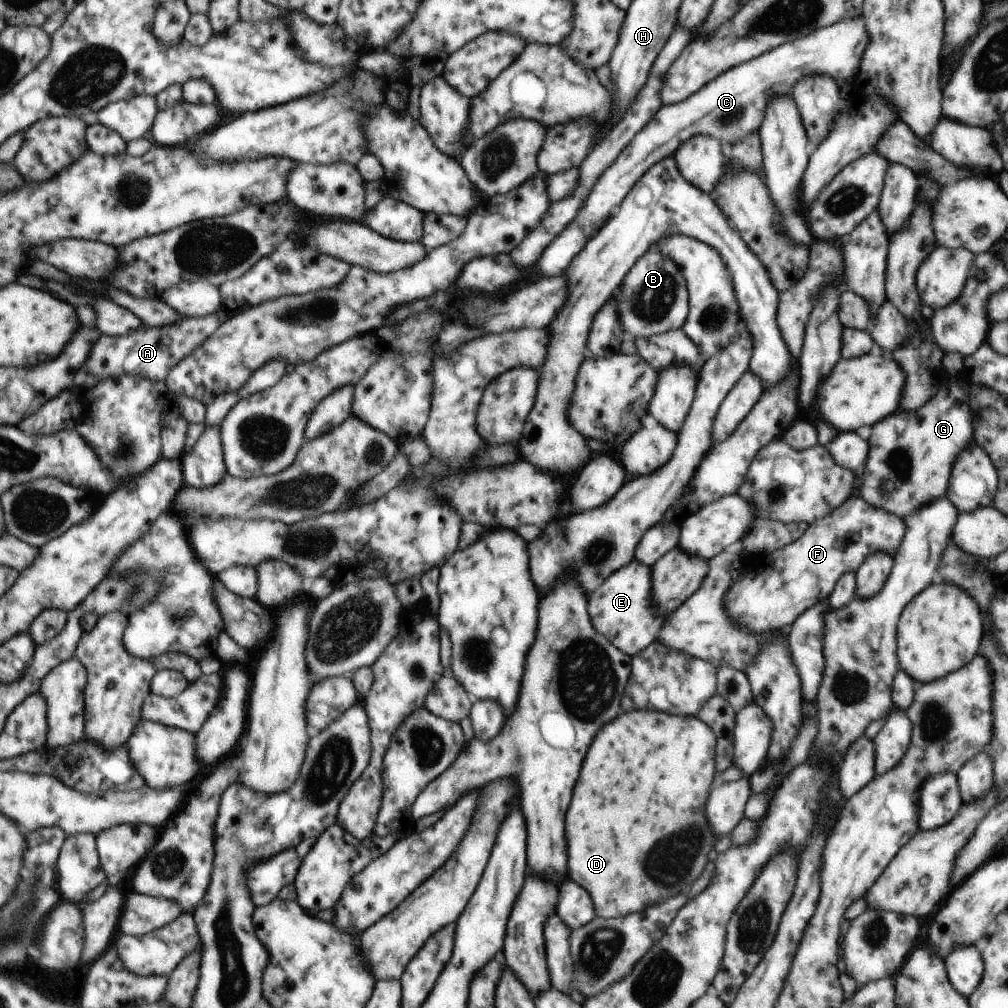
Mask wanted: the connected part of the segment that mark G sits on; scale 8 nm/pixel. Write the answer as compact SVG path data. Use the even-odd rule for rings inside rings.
M940 386L934 398L920 410L894 414L871 428L860 497L874 508L904 519L918 508L945 496L944 488L948 488L952 462L958 452L972 442L972 416L968 416L966 390L962 386Z

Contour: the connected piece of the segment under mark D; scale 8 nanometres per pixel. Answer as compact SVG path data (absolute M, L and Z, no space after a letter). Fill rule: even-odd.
M652 710L620 714L598 732L566 814L568 876L590 892L598 916L618 918L642 912L688 890L700 878L718 837L705 813L710 784L717 773L716 745L714 731L697 717L670 718L670 714Z

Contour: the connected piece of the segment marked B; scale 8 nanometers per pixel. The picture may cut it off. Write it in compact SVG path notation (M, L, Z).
M650 250L642 255L622 279L616 296L617 313L626 334L649 337L682 329L689 311L688 289L677 264L659 252Z

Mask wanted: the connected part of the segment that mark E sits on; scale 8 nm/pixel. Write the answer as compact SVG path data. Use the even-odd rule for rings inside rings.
M632 560L628 566L620 568L614 576L606 578L590 596L588 612L592 624L598 632L602 632L616 648L634 656L642 652L650 643L657 640L662 623L668 615L656 615L653 608L652 568L640 561Z

